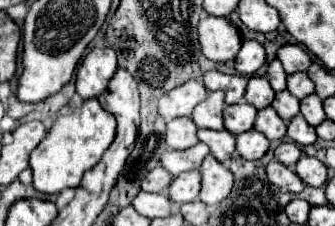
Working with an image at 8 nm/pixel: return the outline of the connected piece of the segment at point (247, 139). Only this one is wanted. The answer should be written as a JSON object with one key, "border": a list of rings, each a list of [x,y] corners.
{"border":[[[247,130],[237,136],[237,152],[245,160],[259,160],[267,150],[269,140],[257,130]]]}

